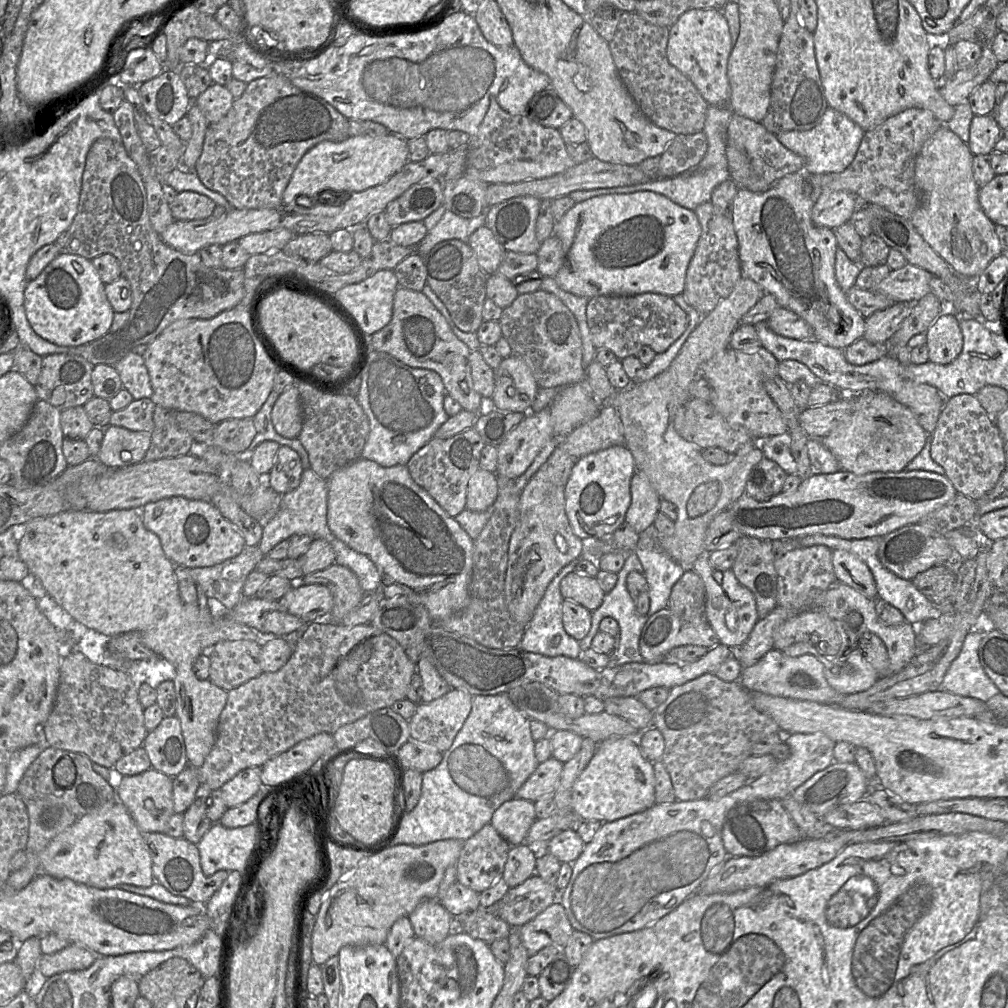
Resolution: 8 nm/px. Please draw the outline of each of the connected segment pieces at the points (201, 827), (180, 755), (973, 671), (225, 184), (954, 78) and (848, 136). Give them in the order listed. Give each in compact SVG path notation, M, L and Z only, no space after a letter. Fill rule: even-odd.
M200 784L192 804L183 814L183 837L195 845L212 826L207 816L207 798L211 793L207 784Z
M177 716L164 717L152 731L147 732L143 742L152 768L176 777L188 766L181 722Z
M983 611L979 616L979 621L965 636L958 656L951 662L944 674L941 684L943 690L984 702L1000 693L983 669L978 653L981 640L992 629L995 629L995 626Z
M272 73L249 82L226 115L217 122L209 122L194 172L205 187L220 193L232 208L277 207L282 204L283 191L297 163L310 148L324 140L341 142L349 137L349 119L334 106L296 87L285 75Z
M991 45L984 46L977 62L971 67L957 69L953 75L941 80L939 91L952 106L967 101L978 86L989 80L998 64Z
M828 107L821 122L814 128L781 132L776 136L787 149L804 158L804 172L807 175L821 175L845 171L853 162L864 133L849 117Z

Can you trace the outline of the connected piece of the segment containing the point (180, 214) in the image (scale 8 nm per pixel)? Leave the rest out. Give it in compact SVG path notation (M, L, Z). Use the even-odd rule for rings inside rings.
M194 191L176 194L169 207L174 220L199 220L209 217L216 204L209 197Z

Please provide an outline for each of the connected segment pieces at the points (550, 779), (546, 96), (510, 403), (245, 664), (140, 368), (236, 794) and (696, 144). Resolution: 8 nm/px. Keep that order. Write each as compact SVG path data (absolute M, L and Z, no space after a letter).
M552 756L539 763L536 770L517 790L515 798L535 802L543 796L554 795L563 764Z
M551 87L533 96L527 105L525 115L544 127L555 129L559 129L573 117L570 108Z
M511 355L494 370L493 407L499 411L528 414L539 386L524 360Z
M223 640L207 651L210 657L209 680L227 692L263 673L260 665L261 645L250 640Z
M131 351L113 367L121 378L123 388L134 400L152 397L153 388L143 356Z
M259 766L246 768L220 788L222 798L228 808L248 801L261 789L263 786L261 772L262 768Z
M702 131L694 134L678 134L660 155L657 178L670 178L694 168L703 159L708 141Z

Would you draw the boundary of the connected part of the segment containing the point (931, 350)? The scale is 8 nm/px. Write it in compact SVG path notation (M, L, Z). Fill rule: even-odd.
M950 309L937 317L926 331L928 358L931 362L946 365L953 362L963 348L960 317Z

